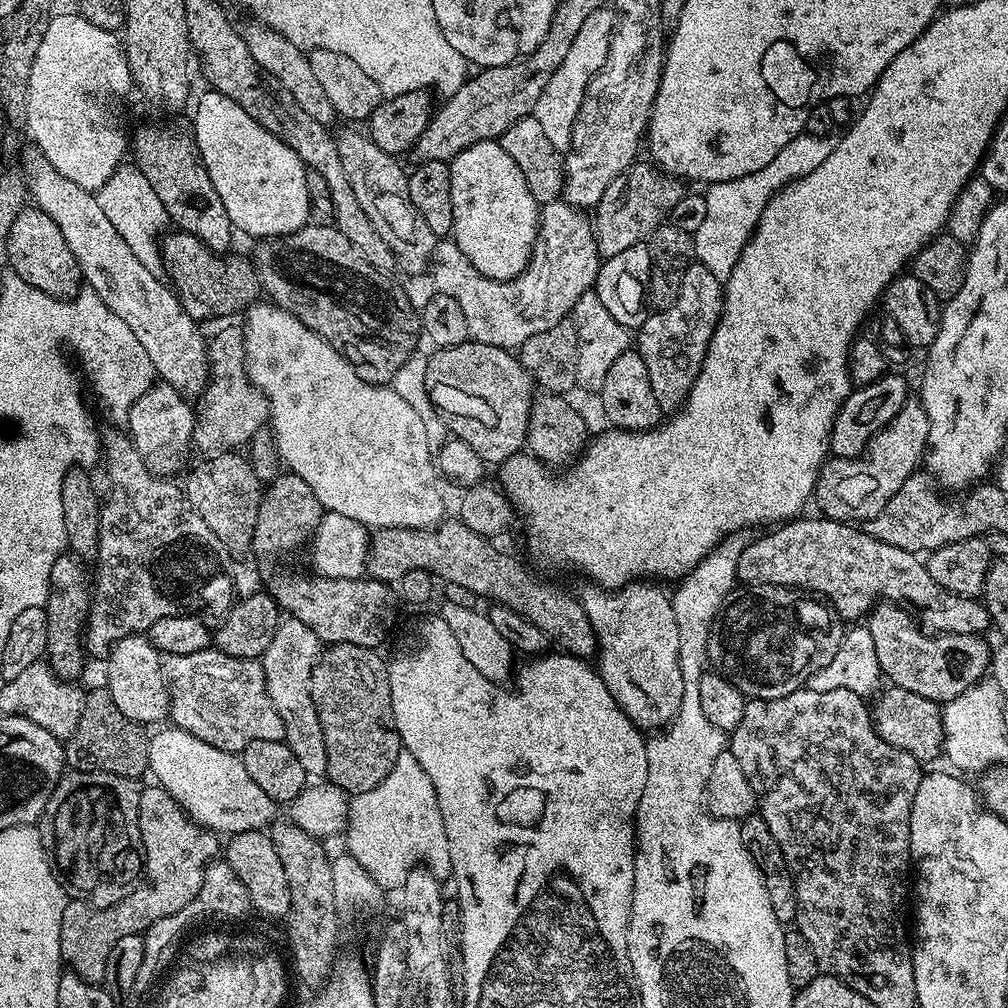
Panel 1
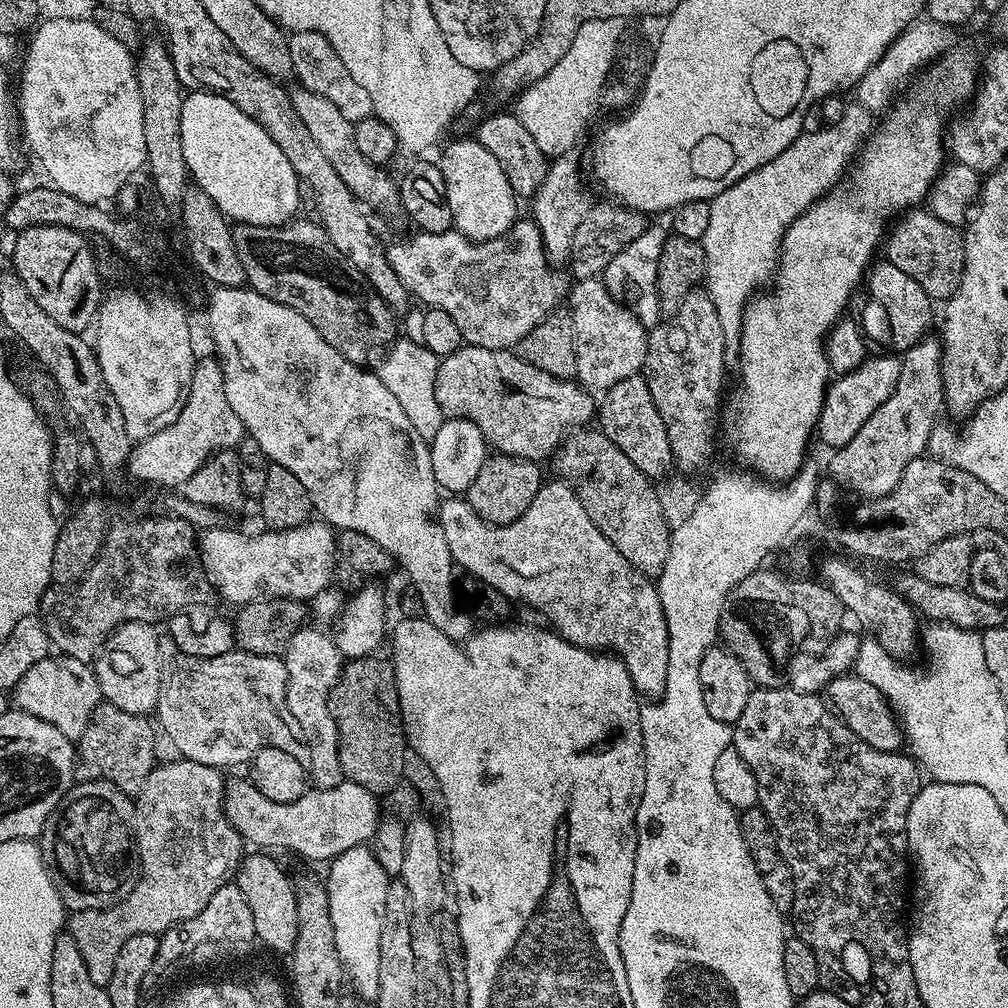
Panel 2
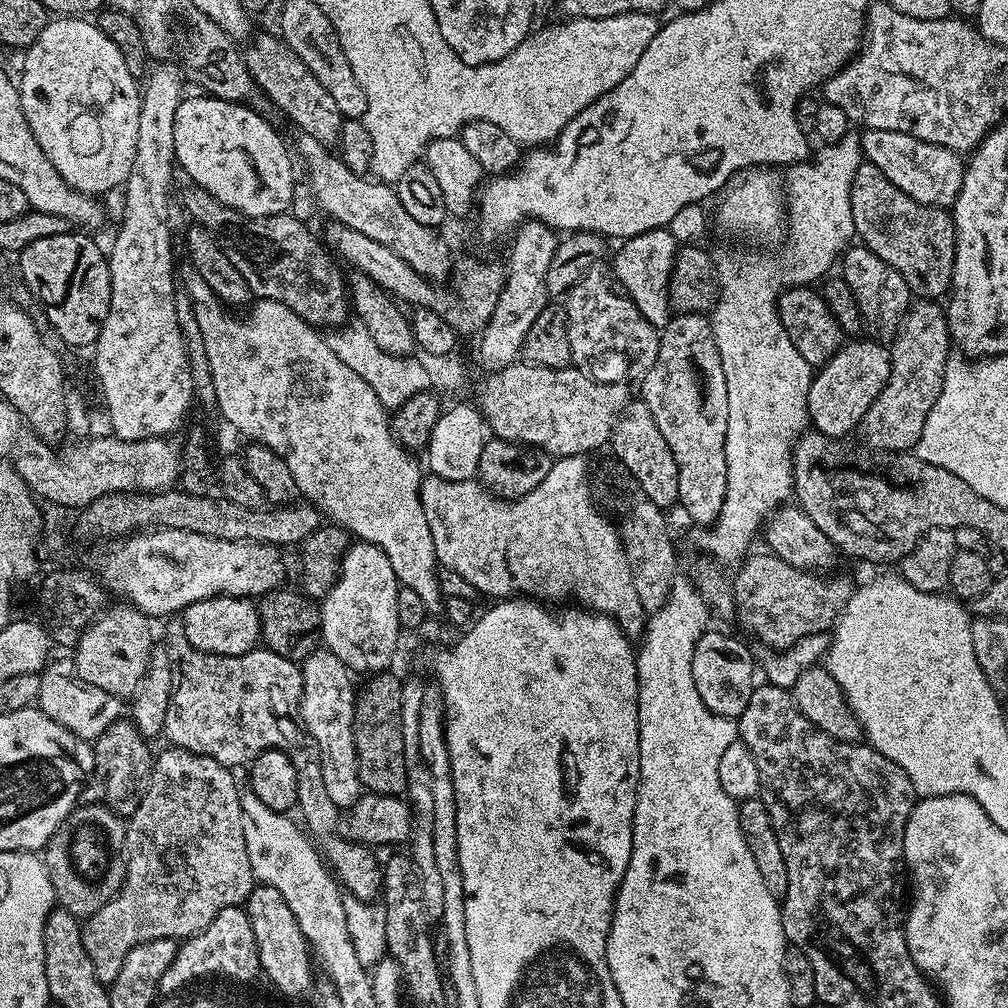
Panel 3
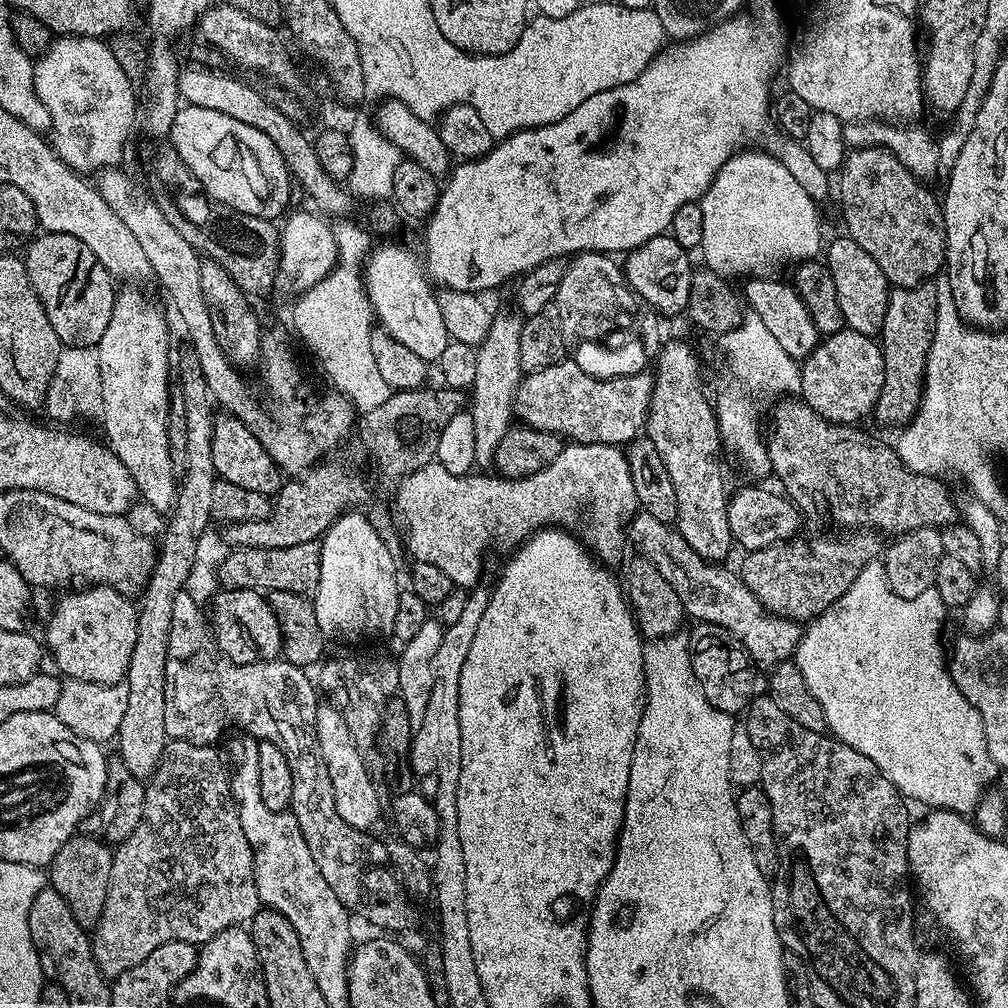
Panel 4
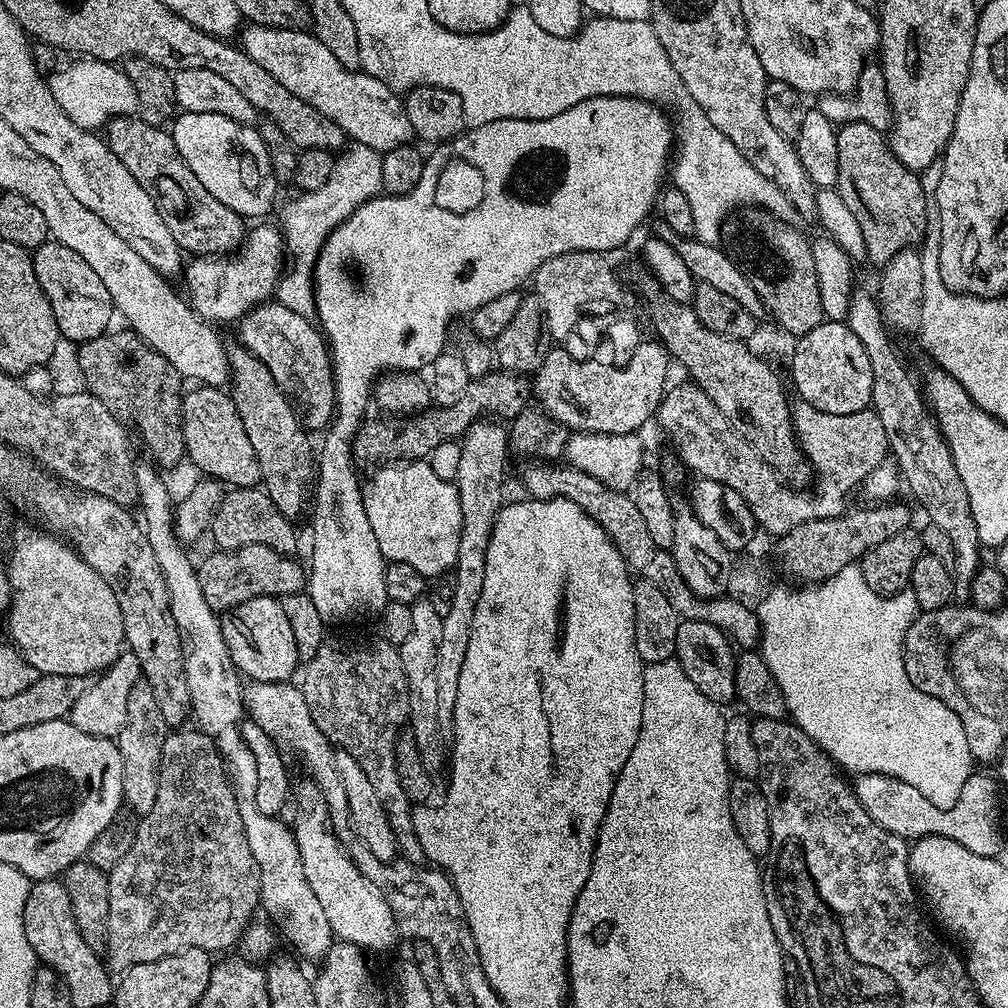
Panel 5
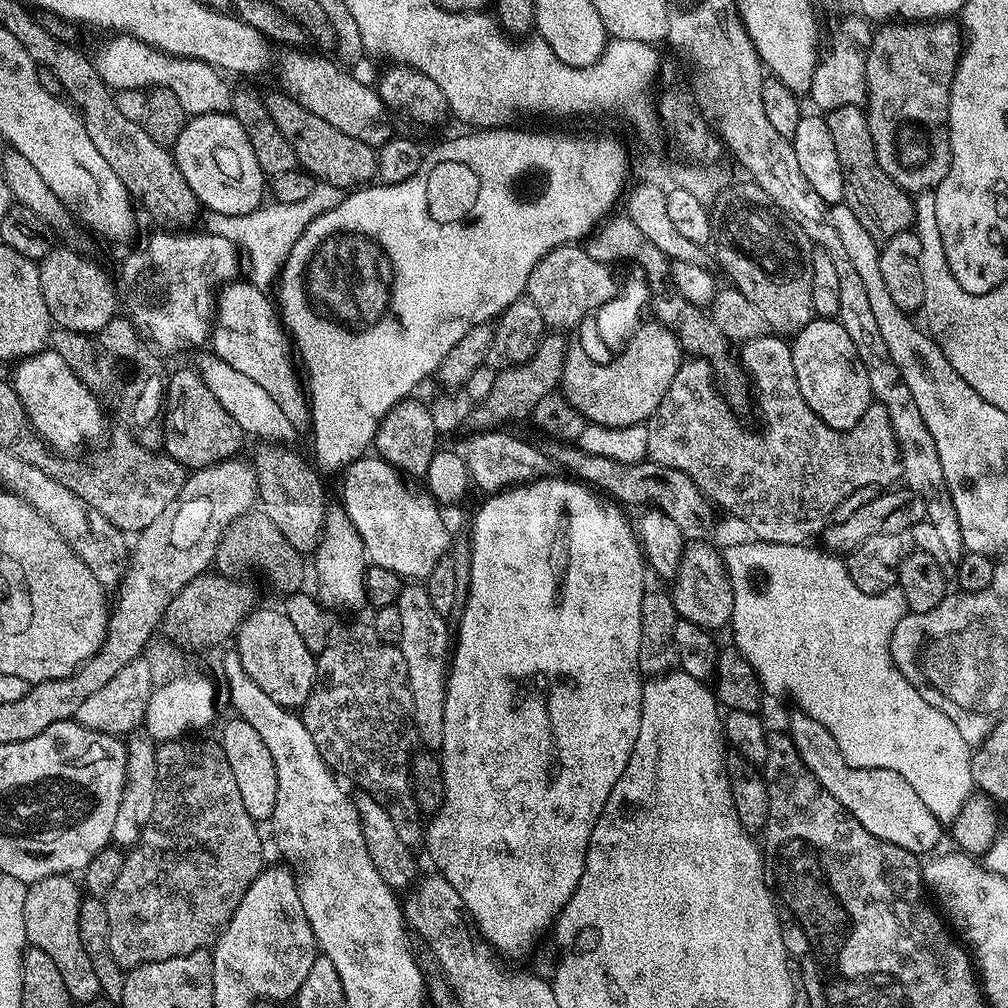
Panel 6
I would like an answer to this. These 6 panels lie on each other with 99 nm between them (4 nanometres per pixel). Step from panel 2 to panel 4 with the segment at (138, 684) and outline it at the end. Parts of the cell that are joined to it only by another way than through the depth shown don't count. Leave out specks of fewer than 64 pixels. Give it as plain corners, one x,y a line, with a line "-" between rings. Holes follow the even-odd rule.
105,584
85,587
80,592
65,591
60,601
56,604
56,609
52,612
52,617
48,620
48,644
46,640
46,648
52,651
52,656
56,659
56,664
61,668
59,671
63,673
67,679
81,680
82,682
98,682
99,684
118,684
127,677
128,667
130,666
130,654
134,654
134,642
138,642
138,608
135,603
131,604
129,597
123,592
108,588

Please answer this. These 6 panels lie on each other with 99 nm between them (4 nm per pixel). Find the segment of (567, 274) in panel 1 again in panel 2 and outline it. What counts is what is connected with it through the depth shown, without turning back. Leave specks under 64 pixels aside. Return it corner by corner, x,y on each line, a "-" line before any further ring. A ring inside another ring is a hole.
518,218
506,234
481,241
468,240
453,228
442,234
419,231
410,240
387,245
385,256
390,266
394,267
399,280
415,299
417,297
428,304
427,307
441,309
448,317
453,318
465,343
482,349
507,351
517,347
520,340
542,318
555,311
570,290
570,280
566,274
565,277
558,270
544,267
546,255
540,227
533,220
525,220

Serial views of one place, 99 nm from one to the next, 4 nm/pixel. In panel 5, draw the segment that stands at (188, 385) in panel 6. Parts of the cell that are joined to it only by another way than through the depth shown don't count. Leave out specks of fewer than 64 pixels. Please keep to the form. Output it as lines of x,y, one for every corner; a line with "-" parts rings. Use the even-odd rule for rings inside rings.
196,386
193,392
185,391
182,399
182,434
187,459
192,460
194,467
205,477
219,480
232,488
255,488
261,483
258,470
258,458
254,454
254,446
250,446
250,438
246,434
246,426
242,426
242,418
238,414
236,404
224,388

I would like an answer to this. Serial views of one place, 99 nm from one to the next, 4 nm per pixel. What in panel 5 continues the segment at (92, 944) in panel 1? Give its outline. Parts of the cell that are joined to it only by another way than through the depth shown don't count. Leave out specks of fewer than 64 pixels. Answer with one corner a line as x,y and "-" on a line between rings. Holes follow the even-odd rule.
169,731
168,737
162,742
162,762
158,778
158,798
154,798
154,810
150,810
136,824
136,837
129,852
122,857
122,862
107,873
108,893
110,894
110,922
108,923
108,951
106,964
113,973
123,974
127,968
138,966
142,962
154,962
158,958
166,958
170,954
178,954
182,950
197,948
209,954
224,954
227,948
241,943
244,929
253,921
252,914
261,907
260,902
260,871
258,862
250,850
250,842
246,842
246,830
242,826
242,814
238,810
236,790
232,787
230,773
220,755
220,748
215,740
205,732

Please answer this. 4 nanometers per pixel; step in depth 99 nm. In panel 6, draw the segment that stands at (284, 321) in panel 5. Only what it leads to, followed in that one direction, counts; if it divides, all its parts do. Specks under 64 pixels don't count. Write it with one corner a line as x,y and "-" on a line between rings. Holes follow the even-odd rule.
237,278
221,285
217,293
216,311
210,329
210,345
212,344
210,350
227,365
233,366
234,370
241,371
246,378
257,382
258,386
266,390
270,398
273,398
274,402
285,412
286,418
289,419
296,432
306,434
311,431
312,426
312,411
308,405
307,393
302,387
299,373
296,374
294,370
294,366
296,367
294,348
287,329
283,326
275,303
270,296
268,298
266,295
268,294
263,289
244,278

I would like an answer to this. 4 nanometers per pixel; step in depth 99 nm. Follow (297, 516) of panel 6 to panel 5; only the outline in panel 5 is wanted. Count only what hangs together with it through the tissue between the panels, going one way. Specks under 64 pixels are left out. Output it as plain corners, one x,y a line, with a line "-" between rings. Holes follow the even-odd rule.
236,342
228,348
228,367
230,369
230,395
236,404
238,414
242,418
242,426
246,426
246,434
250,438
250,446
254,446
254,454
258,458
258,470
262,487
267,492
268,497
278,506
278,510
283,516
296,518
296,515
305,508
310,500
310,485
314,480
314,444
308,441
309,433
301,423
301,417
294,407
293,401
285,396
274,378
271,377
270,370
243,346

